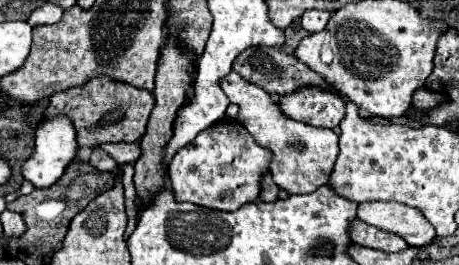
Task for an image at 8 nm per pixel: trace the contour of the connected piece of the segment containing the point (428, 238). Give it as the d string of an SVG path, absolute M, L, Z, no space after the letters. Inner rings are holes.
M360 202L358 218L376 228L402 236L410 246L426 246L436 238L432 224L412 206L396 202Z

